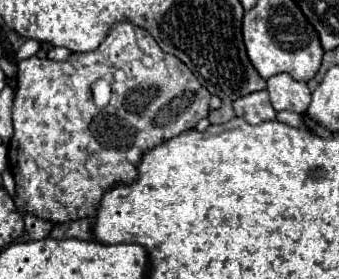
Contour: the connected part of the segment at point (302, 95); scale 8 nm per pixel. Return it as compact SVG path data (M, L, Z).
M279 73L267 79L267 93L275 111L287 109L303 115L311 103L311 91L307 83L295 81L289 73Z

